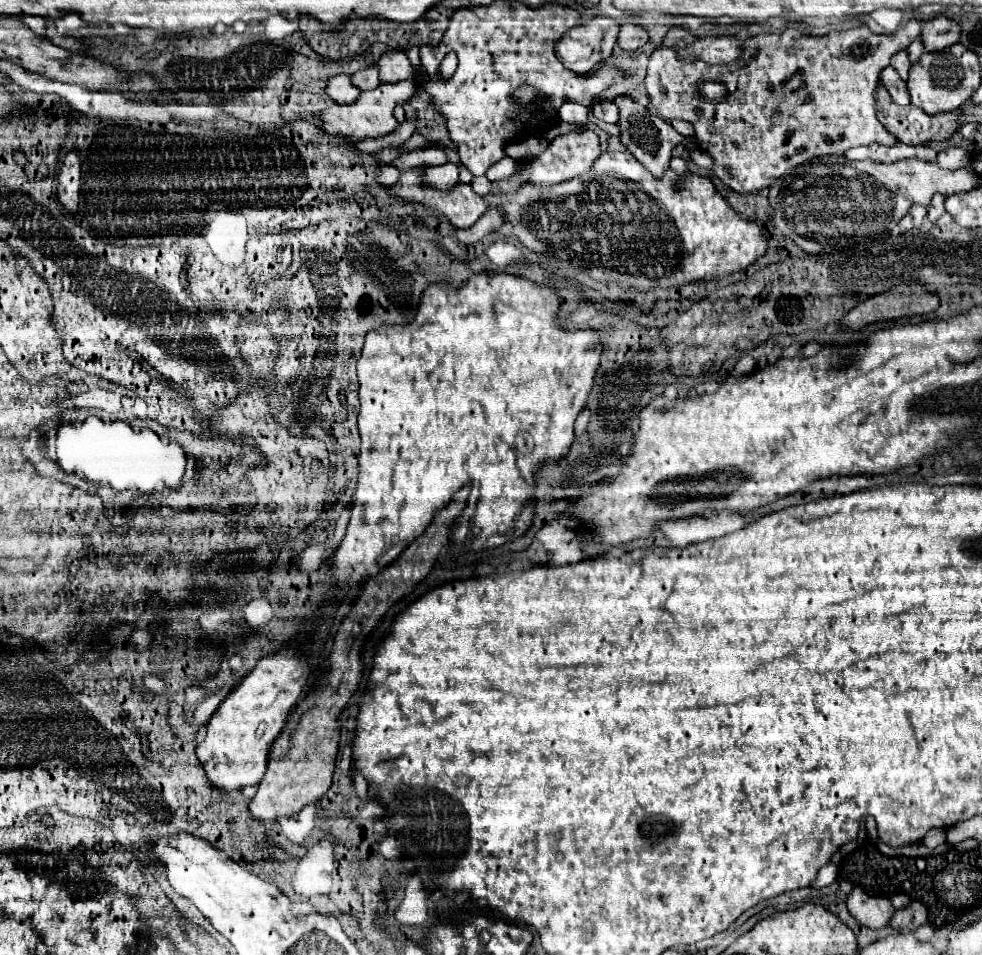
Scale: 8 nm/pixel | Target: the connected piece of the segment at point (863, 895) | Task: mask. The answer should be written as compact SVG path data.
M855 887L849 893L847 907L849 907L851 915L861 925L865 925L869 929L885 927L889 923L889 919L893 917L893 913L895 913L889 897L885 897L885 895L869 895L861 887Z

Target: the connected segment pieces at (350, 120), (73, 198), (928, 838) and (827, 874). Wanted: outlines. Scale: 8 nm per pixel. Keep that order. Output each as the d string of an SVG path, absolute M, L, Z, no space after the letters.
M399 81L399 83L385 83L379 85L373 91L363 91L359 99L351 105L331 105L325 111L319 113L321 129L327 135L335 135L341 139L353 139L353 141L363 141L363 139L377 139L383 135L393 133L399 123L393 117L395 105L403 103L405 99L411 99L415 93L415 85L411 81Z
M69 151L63 159L63 165L57 175L57 199L69 215L75 215L77 205L79 205L81 165L83 165L81 155L77 151Z
M931 829L927 835L925 835L925 847L929 847L929 849L935 849L937 845L941 845L941 843L945 843L947 841L947 833L943 831L943 829Z
M827 863L821 873L817 875L817 879L813 881L813 887L827 887L831 883L835 883L839 877L839 867L835 863Z

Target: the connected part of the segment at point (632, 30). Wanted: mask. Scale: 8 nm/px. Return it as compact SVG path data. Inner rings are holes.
M623 25L619 31L619 47L623 51L635 51L641 49L645 43L649 41L649 35L643 27L635 27L635 25Z

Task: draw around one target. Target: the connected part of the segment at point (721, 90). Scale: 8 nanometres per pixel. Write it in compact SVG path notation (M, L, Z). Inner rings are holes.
M705 83L701 87L701 93L709 101L723 101L725 99L725 87L721 83Z

